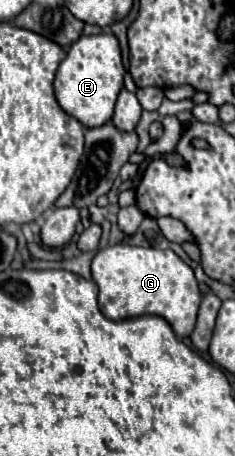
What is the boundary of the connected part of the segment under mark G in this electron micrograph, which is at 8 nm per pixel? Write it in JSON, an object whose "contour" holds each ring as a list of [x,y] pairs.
{"contour":[[[114,244],[98,250],[92,258],[92,280],[98,286],[98,304],[106,318],[126,320],[144,314],[164,318],[178,338],[192,334],[202,294],[188,264],[172,250]]]}

